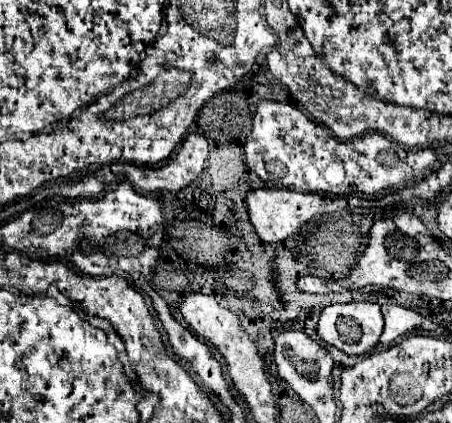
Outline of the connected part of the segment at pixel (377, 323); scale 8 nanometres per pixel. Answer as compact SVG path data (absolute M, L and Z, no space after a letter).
M345 303L345 305L329 305L321 311L319 337L345 351L347 355L365 355L379 343L379 333L383 333L383 313L377 303Z

